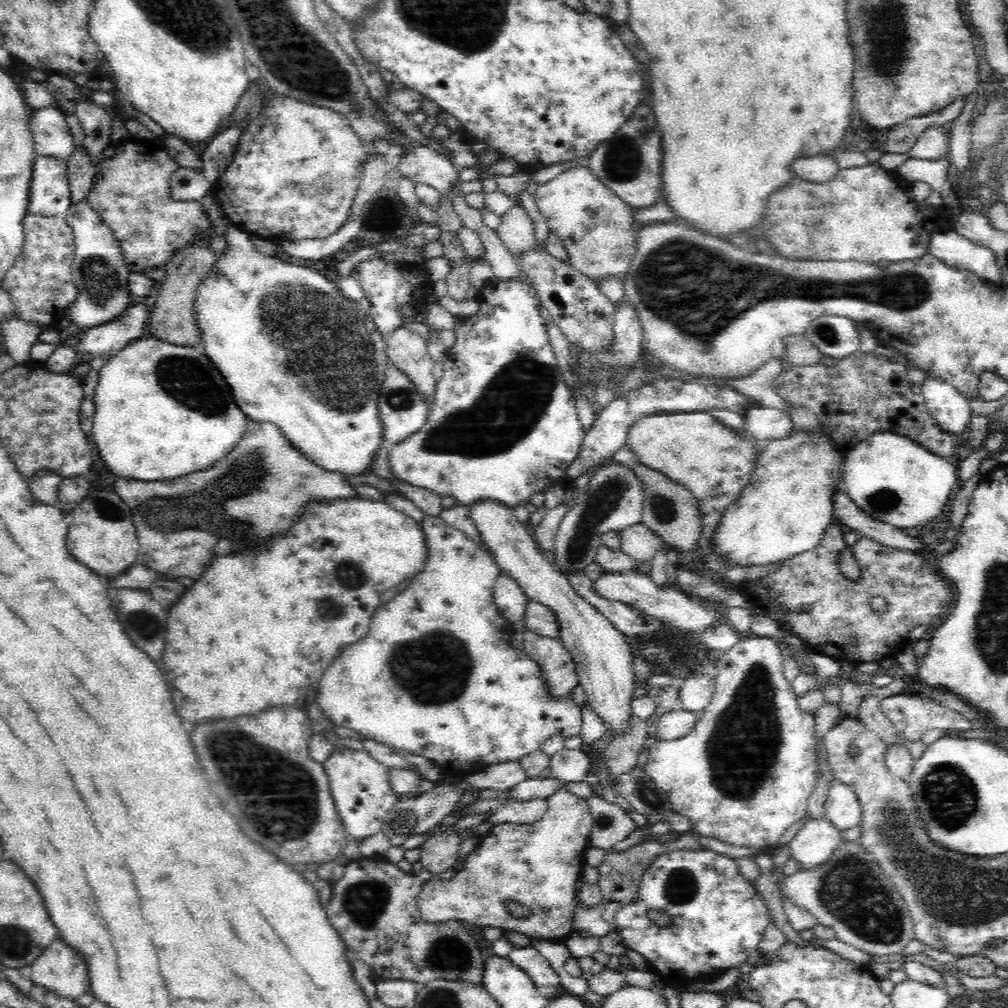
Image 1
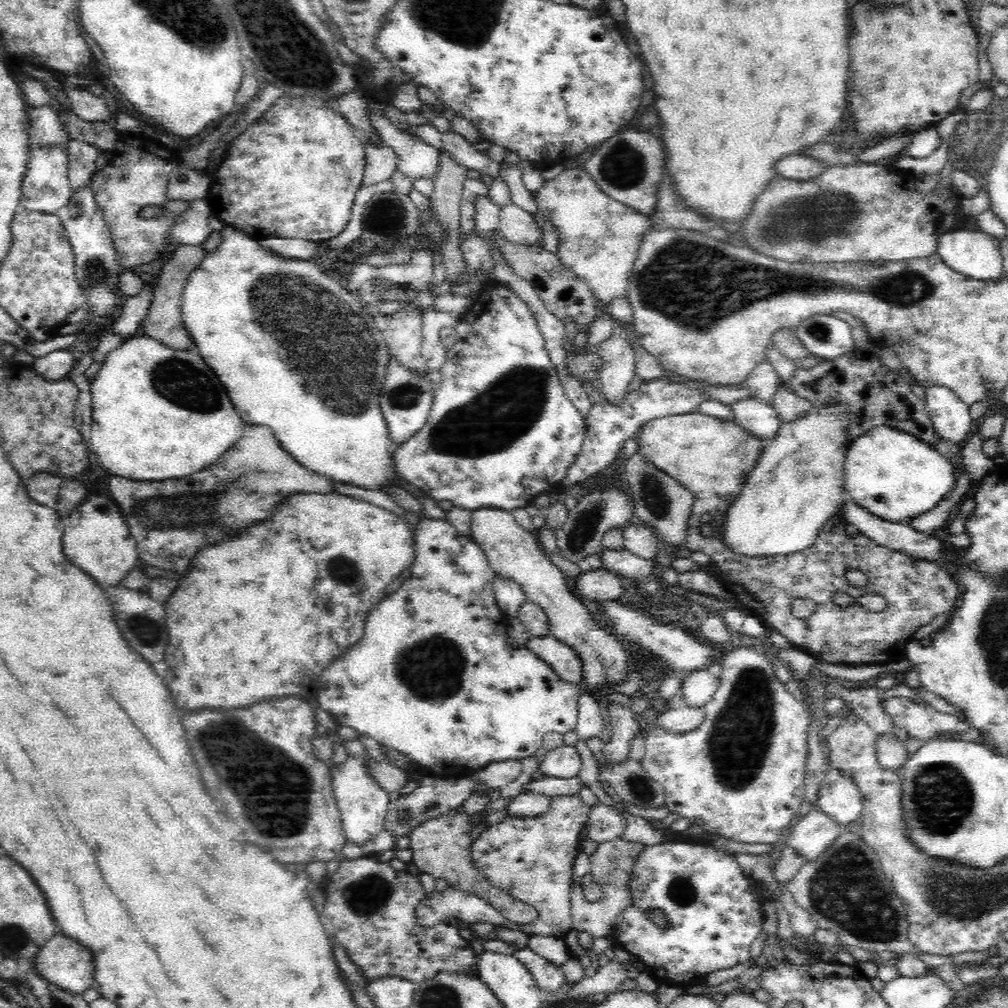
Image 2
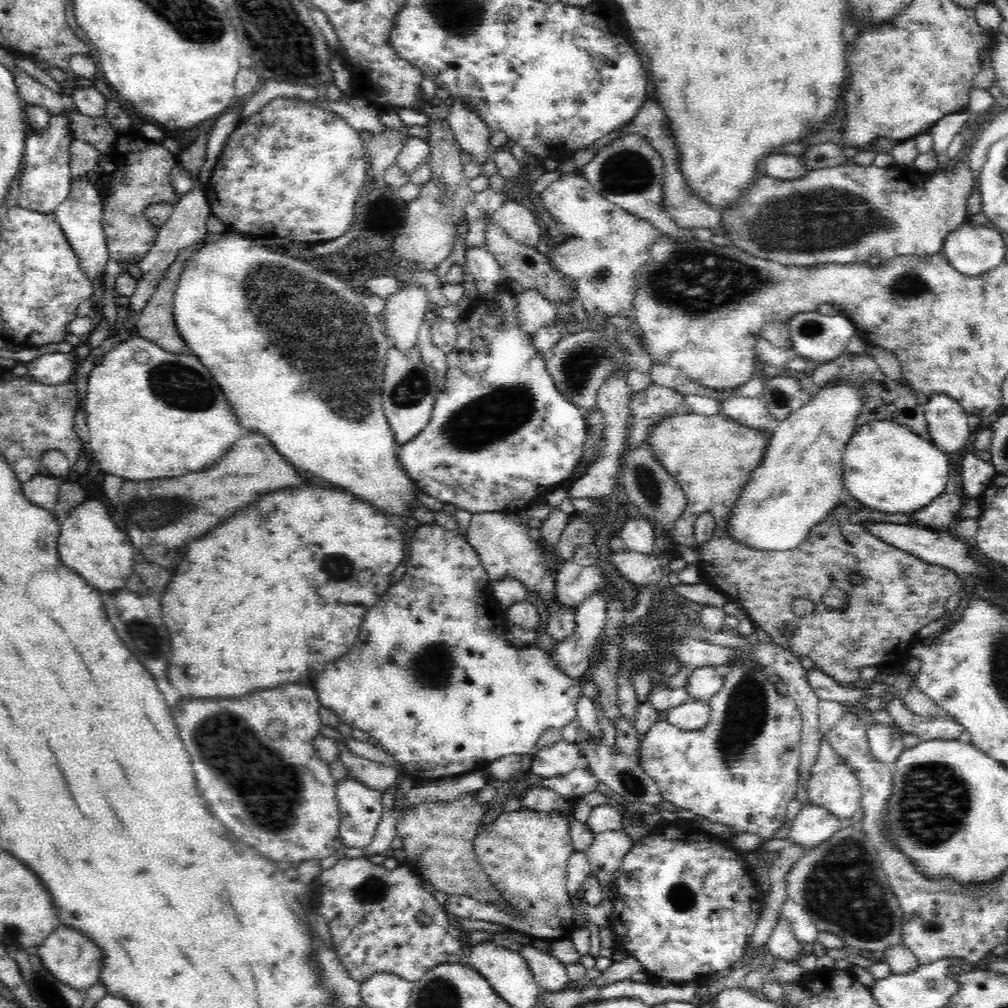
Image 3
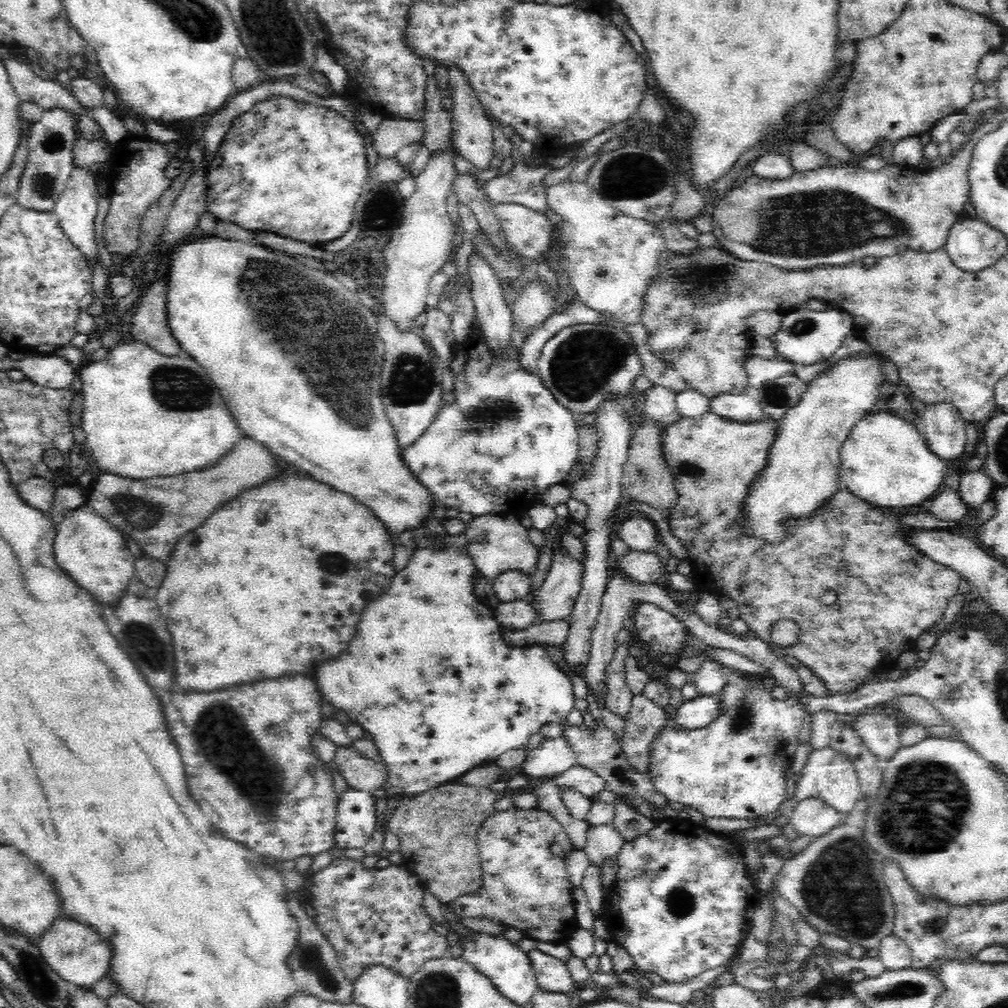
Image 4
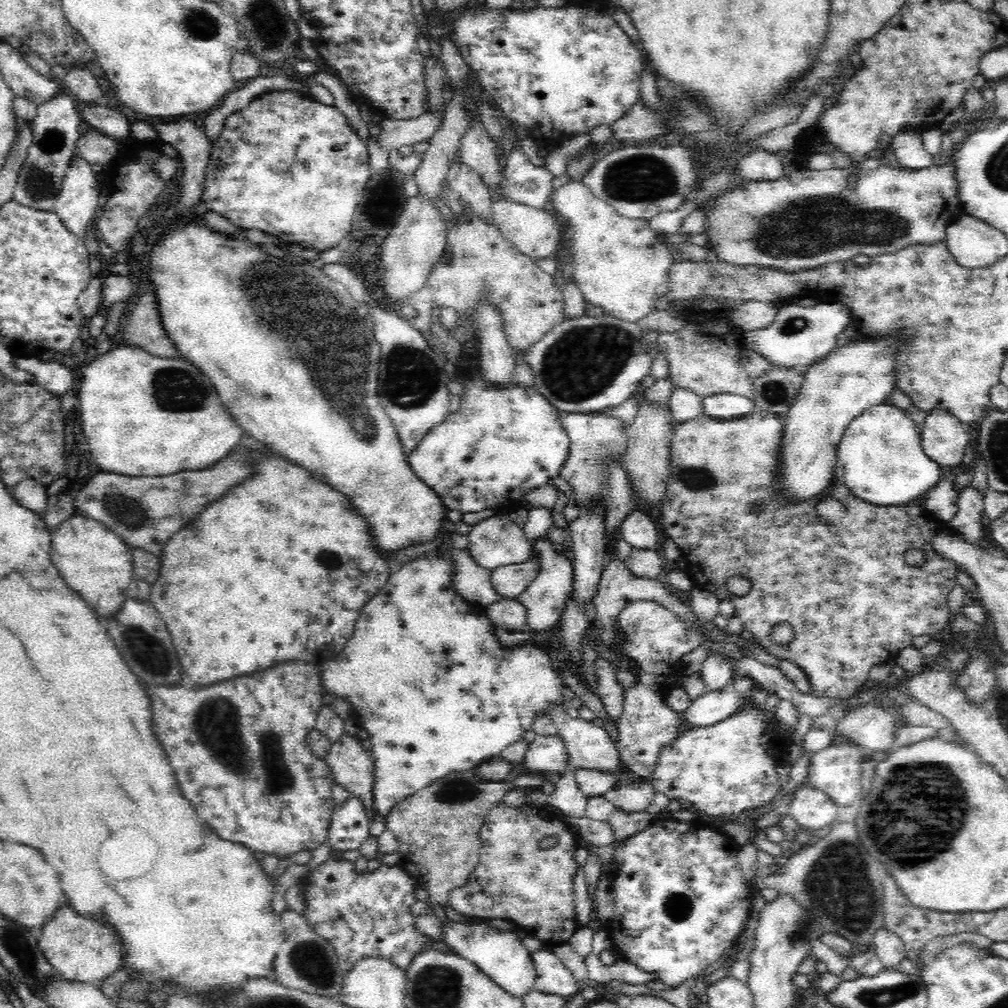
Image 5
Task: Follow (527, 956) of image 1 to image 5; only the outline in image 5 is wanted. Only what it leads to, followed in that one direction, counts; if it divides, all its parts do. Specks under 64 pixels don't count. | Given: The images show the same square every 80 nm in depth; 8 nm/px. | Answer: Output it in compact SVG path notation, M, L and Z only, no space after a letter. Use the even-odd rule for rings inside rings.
M546 948L532 952L531 957L536 970L535 990L572 997L585 986L574 978L570 970L566 969L561 958Z

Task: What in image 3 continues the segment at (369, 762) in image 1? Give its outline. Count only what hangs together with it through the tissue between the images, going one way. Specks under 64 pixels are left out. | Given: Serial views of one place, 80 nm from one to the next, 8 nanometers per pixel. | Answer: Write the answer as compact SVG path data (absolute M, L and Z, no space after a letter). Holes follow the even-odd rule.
M350 775L337 781L339 835L344 848L364 849L372 842L385 812L382 794L382 791L372 789Z

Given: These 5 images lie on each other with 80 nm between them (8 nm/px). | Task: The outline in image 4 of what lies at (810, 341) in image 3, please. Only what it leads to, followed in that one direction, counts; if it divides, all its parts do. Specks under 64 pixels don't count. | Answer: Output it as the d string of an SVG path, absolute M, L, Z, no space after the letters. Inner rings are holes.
M830 306L827 311L814 311L806 308L796 308L782 315L781 326L778 332L770 338L780 356L795 365L818 364L834 354L838 354L840 346L844 344L846 336L855 333L854 317L841 308Z

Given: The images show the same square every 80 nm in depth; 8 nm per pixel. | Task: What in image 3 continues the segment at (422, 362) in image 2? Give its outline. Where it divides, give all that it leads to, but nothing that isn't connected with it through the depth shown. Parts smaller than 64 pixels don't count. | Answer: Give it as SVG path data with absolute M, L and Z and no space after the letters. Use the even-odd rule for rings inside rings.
M401 282L406 289L385 300L381 316L386 322L385 335L393 347L408 352L417 344L418 330L429 310L431 296L418 283Z

